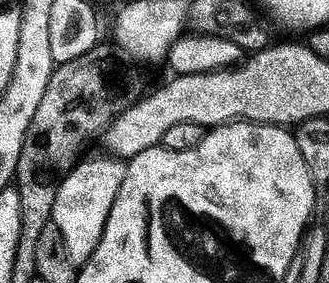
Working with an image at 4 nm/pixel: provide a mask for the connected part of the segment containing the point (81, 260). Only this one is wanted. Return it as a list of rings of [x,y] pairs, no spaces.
[[[112,155],[93,157],[82,160],[73,166],[70,173],[61,178],[57,187],[53,224],[59,227],[63,239],[67,242],[67,251],[71,254],[71,263],[78,267],[85,265],[95,255],[99,243],[103,239],[103,231],[107,227],[107,219],[111,219],[111,207],[115,207],[115,199],[119,199],[119,191],[123,187],[123,179],[127,179],[128,164],[122,158]]]

